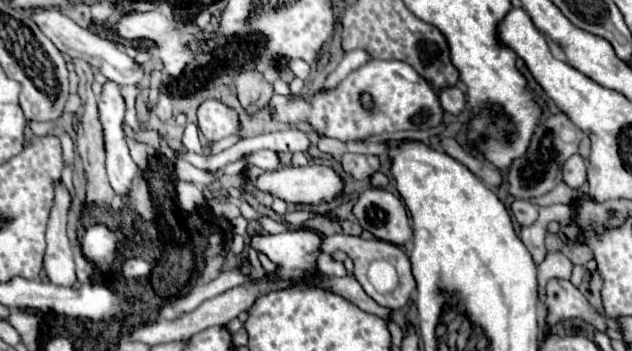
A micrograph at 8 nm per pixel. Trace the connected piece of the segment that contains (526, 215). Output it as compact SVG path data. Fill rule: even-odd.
M513 201L511 203L511 213L519 221L519 225L533 225L537 221L537 207L527 201Z

